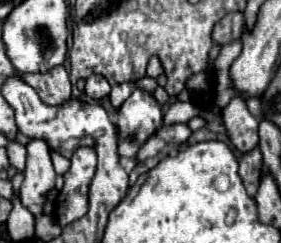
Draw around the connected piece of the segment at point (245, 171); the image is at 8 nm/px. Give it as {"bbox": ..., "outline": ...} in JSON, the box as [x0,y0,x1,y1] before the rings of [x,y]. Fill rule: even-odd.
{"bbox":[240,147,262,197],"outline":[[[258,147],[252,149],[250,153],[242,155],[242,159],[240,159],[240,177],[242,177],[246,193],[250,197],[254,197],[256,191],[258,191],[260,169],[262,169],[262,153],[260,153]]]}

